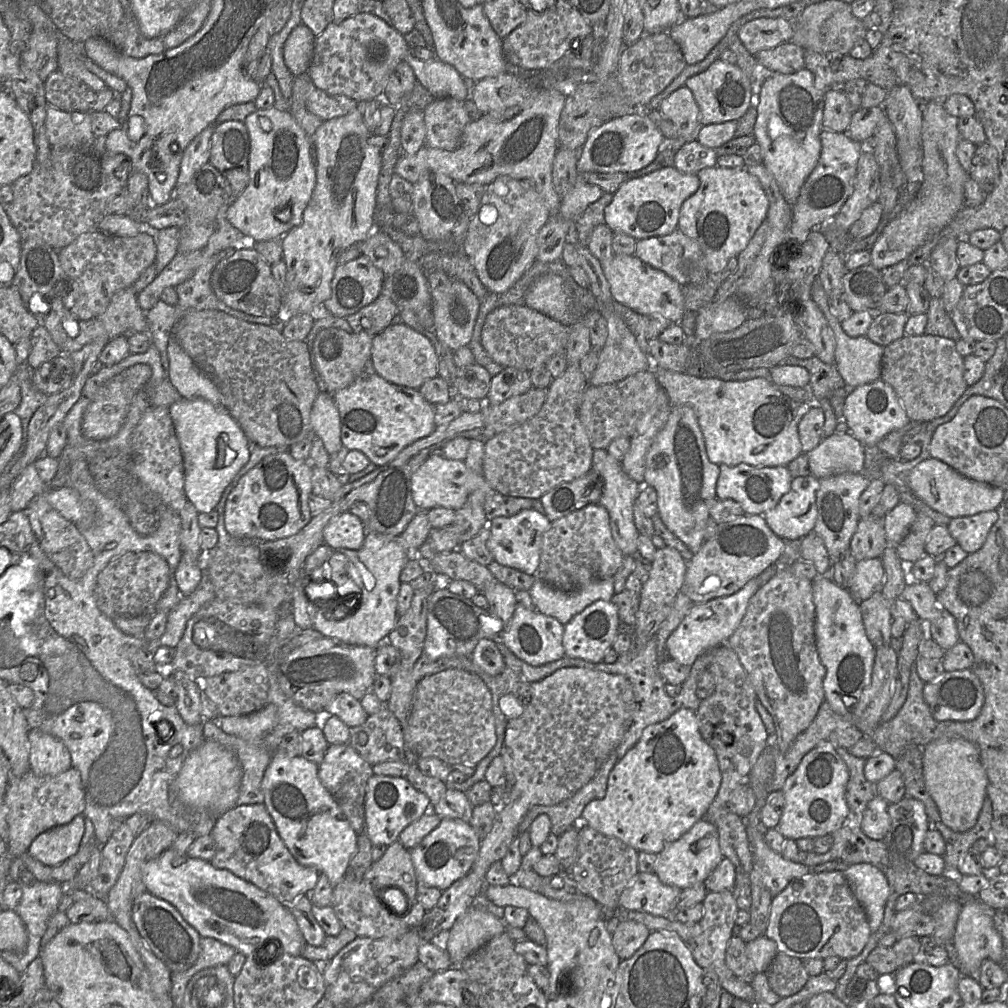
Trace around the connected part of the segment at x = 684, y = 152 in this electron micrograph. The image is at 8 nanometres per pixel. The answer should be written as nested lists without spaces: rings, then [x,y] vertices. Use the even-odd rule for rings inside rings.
[[[693,140],[683,144],[676,152],[674,165],[687,174],[697,174],[701,169],[714,167],[717,162],[716,150]]]

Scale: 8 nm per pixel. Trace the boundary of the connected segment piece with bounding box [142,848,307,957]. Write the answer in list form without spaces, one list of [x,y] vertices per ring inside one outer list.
[[[168,848],[144,865],[142,879],[146,892],[172,904],[201,937],[214,938],[245,956],[254,953],[263,945],[275,948],[277,957],[283,953],[301,956],[307,945],[295,917],[282,902],[231,871],[214,867],[209,861],[190,858],[186,853],[179,853],[173,848]]]

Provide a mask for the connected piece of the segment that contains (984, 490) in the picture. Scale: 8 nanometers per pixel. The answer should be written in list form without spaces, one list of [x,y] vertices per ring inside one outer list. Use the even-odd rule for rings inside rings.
[[[931,457],[920,462],[911,470],[908,484],[912,492],[929,507],[950,518],[996,510],[1005,492],[999,487],[969,479],[944,462]]]

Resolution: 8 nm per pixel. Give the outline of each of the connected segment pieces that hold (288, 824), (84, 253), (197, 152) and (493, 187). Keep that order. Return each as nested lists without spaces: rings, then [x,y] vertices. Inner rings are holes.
[[[277,750],[271,758],[262,779],[264,805],[273,819],[276,830],[285,846],[302,866],[314,867],[325,873],[335,887],[344,877],[351,858],[357,851],[357,833],[351,827],[343,811],[322,785],[318,777],[319,765],[299,755],[291,757]]]
[[[93,229],[81,235],[58,251],[58,260],[70,283],[70,291],[63,299],[65,307],[78,321],[97,317],[105,311],[113,295],[132,286],[143,271],[154,264],[155,258],[156,244],[148,233],[121,237]]]
[[[215,125],[206,127],[186,147],[180,164],[176,186],[187,184],[195,173],[209,162],[210,142]]]
[[[499,176],[486,185],[477,211],[469,220],[463,252],[489,292],[505,293],[524,275],[536,260],[537,235],[549,218],[550,212],[531,182]]]

